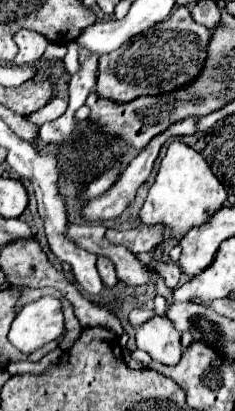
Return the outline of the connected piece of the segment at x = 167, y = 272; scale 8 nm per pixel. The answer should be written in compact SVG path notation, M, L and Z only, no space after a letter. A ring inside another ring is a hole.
M159 262L159 264L155 266L155 272L165 278L165 284L167 284L171 290L177 286L177 282L179 282L179 266L177 266L177 264Z

